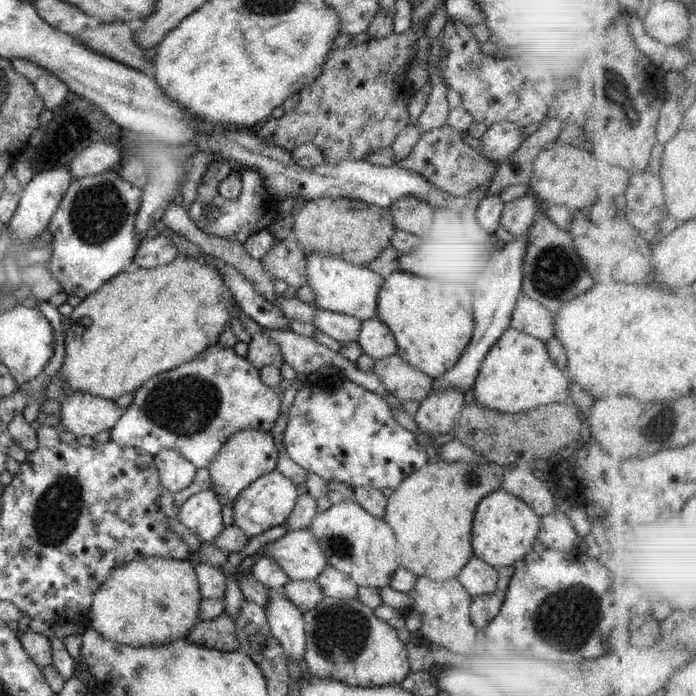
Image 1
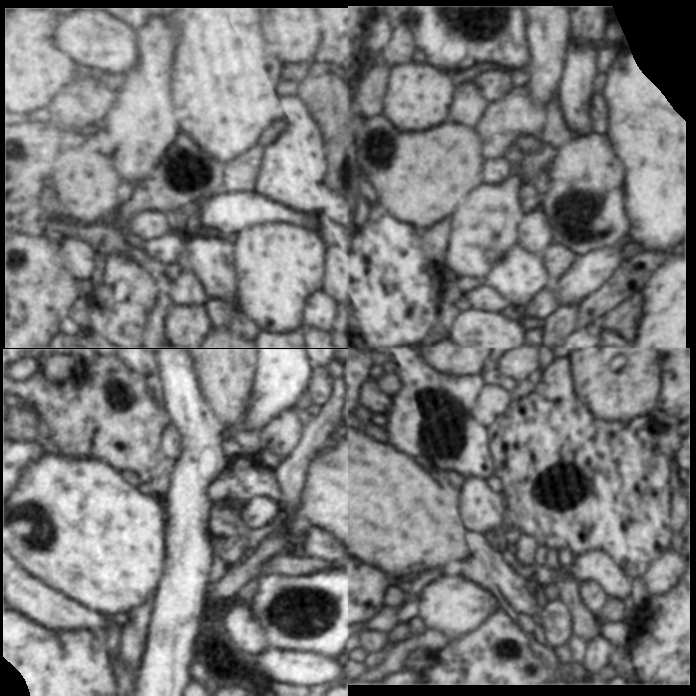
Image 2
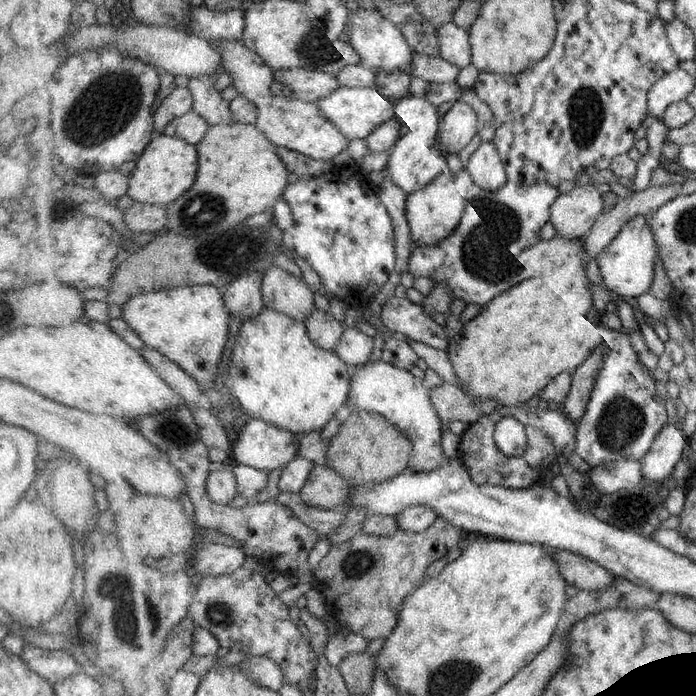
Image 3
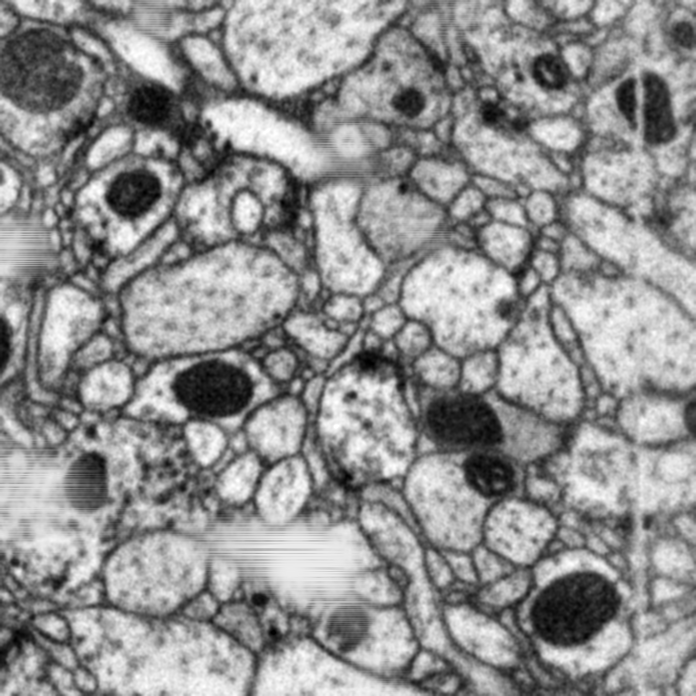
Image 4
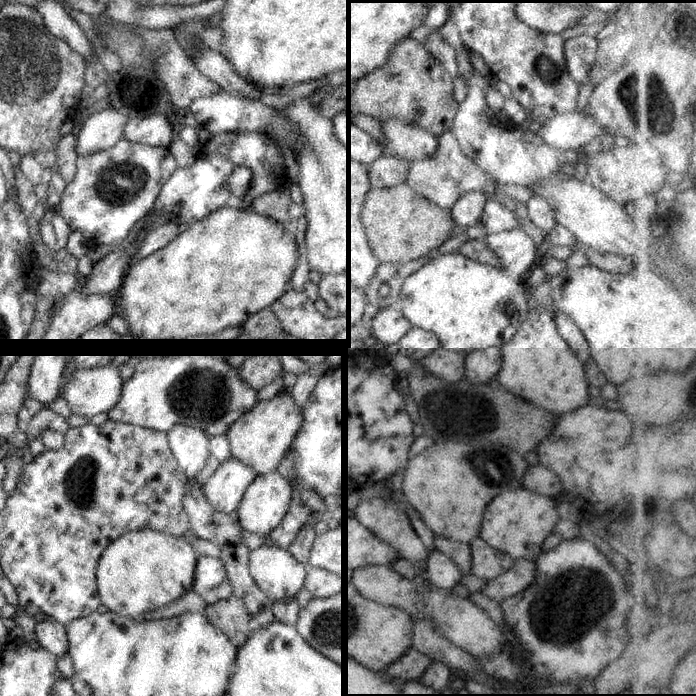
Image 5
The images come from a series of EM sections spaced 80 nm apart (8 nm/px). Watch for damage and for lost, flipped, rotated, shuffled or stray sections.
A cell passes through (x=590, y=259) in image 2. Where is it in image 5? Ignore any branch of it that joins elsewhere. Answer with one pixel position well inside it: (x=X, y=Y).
(x=279, y=575)

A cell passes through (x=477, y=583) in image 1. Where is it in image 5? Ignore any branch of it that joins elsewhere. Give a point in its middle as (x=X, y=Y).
(x=487, y=564)

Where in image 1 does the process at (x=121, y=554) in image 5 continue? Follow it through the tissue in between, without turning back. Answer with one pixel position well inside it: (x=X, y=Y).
(x=151, y=602)

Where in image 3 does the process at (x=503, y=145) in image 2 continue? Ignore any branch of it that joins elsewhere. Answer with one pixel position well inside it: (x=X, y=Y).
(x=206, y=100)

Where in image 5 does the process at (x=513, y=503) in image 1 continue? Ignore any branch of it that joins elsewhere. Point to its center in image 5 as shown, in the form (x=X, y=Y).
(x=517, y=523)

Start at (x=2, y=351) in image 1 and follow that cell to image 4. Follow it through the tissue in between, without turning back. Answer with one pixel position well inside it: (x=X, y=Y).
(x=71, y=316)

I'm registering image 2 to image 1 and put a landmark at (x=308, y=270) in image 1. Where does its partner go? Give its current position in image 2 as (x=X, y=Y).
(x=280, y=396)

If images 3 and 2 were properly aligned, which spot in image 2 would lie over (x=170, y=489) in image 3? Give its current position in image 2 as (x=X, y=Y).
(x=126, y=184)

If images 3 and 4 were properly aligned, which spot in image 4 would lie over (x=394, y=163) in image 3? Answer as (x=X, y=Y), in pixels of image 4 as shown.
(x=312, y=485)

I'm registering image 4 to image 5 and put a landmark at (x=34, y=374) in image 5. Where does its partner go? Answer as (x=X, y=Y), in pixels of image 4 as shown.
(x=40, y=366)

